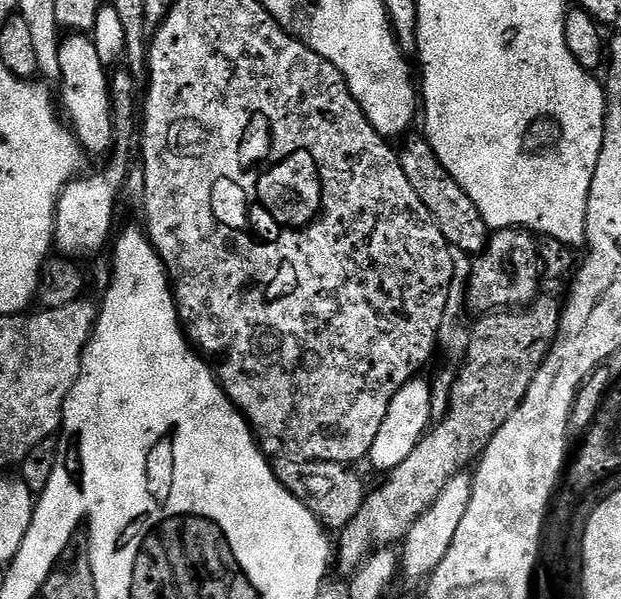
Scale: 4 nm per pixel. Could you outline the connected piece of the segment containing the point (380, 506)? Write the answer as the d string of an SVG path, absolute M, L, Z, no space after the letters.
M541 293L524 307L491 311L482 314L478 318L481 320L472 324L470 348L467 349L464 362L456 368L457 379L451 389L450 411L441 423L421 436L415 449L411 449L411 457L407 457L407 461L399 461L399 465L395 465L395 469L384 476L385 484L382 487L377 487L374 491L372 488L366 494L359 513L355 513L351 522L339 532L338 539L341 540L338 543L336 540L335 543L336 566L338 563L343 570L349 571L348 573L356 573L373 552L396 545L395 543L400 544L411 525L415 525L417 518L435 503L435 497L443 493L443 485L447 485L451 477L464 472L469 462L472 464L480 460L481 452L489 444L491 437L495 437L495 433L503 429L507 417L511 417L511 413L519 409L523 397L527 397L527 389L531 389L535 373L539 373L543 361L557 340L562 306L560 298L552 299L551 296Z

